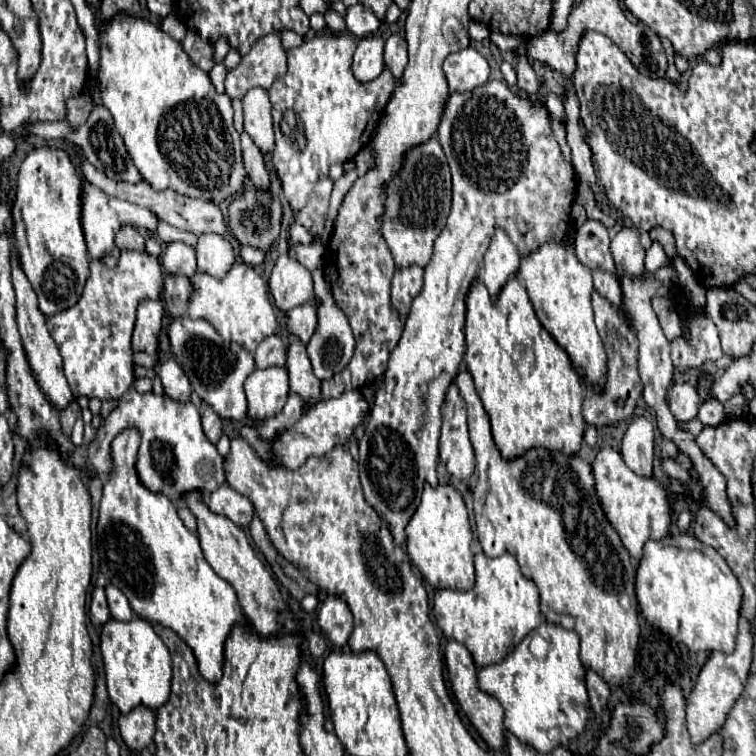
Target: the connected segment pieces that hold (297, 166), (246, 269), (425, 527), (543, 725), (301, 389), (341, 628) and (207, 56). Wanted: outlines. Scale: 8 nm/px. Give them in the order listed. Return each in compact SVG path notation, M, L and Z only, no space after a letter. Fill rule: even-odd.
M346 33L314 35L314 39L286 51L288 71L268 91L276 131L270 161L294 213L306 205L312 187L328 173L332 163L350 161L370 143L378 117L382 117L382 109L392 95L394 77L387 67L370 83L358 83L352 77L350 65L356 47L354 37Z
M236 263L224 279L210 277L208 273L194 273L190 277L190 287L192 293L188 303L188 315L194 319L210 321L214 329L218 329L218 333L226 337L226 341L234 341L244 349L254 351L258 343L274 335L278 327L276 313L268 299L268 287L254 267L246 263Z
M438 485L436 489L424 489L420 507L406 527L406 549L410 561L420 569L422 577L434 589L458 589L466 591L474 585L474 553L470 549L472 531L468 523L468 511L462 495L452 485Z
M542 623L528 637L524 637L522 643L502 663L482 667L478 673L478 685L484 693L496 697L504 707L506 713L504 727L512 735L516 735L518 741L532 745L540 753L549 753L559 745L566 747L576 735L584 731L590 717L590 699L586 693L586 669L580 661L580 637L578 633L568 631L556 623Z
M290 335L290 349L288 349L288 375L290 375L292 393L298 393L300 397L312 403L320 401L320 379L312 373L306 347L292 335Z
M326 597L318 607L318 625L334 645L342 647L352 631L352 613L342 599Z
M188 31L188 33L186 33L186 39L182 41L182 47L184 47L184 51L188 53L188 57L194 61L194 65L198 65L202 71L208 73L208 71L214 67L214 63L212 63L214 47L212 47L208 41L200 39L198 33Z

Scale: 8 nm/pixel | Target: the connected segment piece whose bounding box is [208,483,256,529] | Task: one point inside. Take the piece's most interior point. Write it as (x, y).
(225, 501)

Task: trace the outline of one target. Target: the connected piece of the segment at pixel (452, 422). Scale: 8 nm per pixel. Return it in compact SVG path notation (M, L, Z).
M452 383L442 405L442 435L440 435L440 459L454 479L468 479L474 471L474 451L468 439L466 403Z

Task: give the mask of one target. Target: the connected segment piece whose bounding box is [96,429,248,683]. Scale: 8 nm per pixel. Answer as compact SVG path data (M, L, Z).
M126 429L112 441L114 471L104 485L98 519L100 571L126 595L140 619L176 631L192 649L200 675L208 683L218 683L222 679L226 637L238 623L248 627L246 617L232 585L212 571L198 545L198 535L184 527L174 503L138 483L134 469L138 445L140 435L136 429Z

